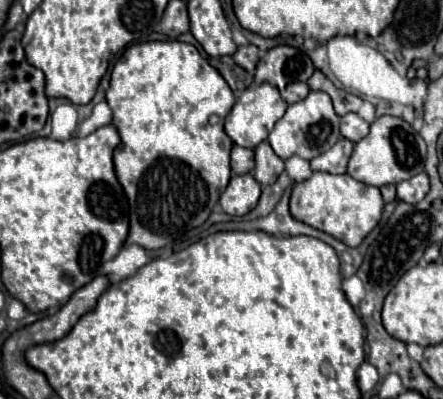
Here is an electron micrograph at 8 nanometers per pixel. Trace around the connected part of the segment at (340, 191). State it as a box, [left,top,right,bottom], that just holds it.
[291,173,383,247]

